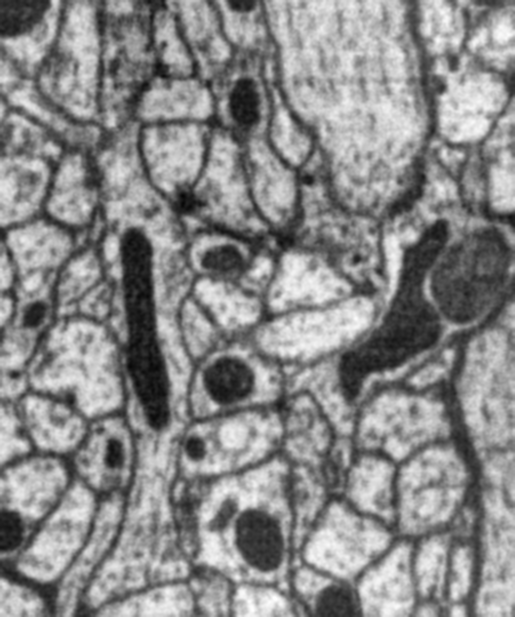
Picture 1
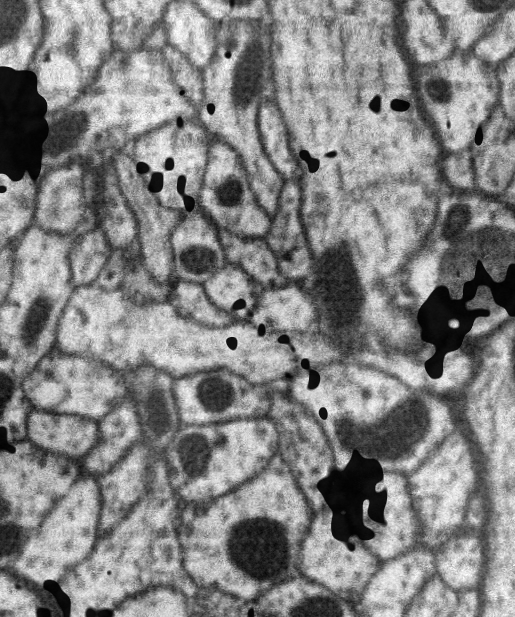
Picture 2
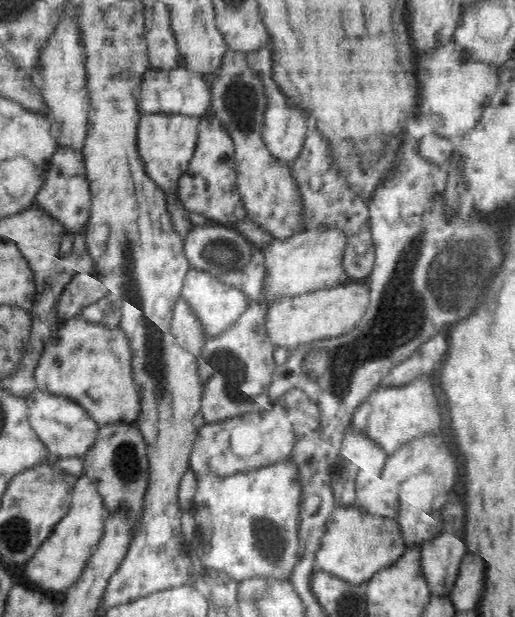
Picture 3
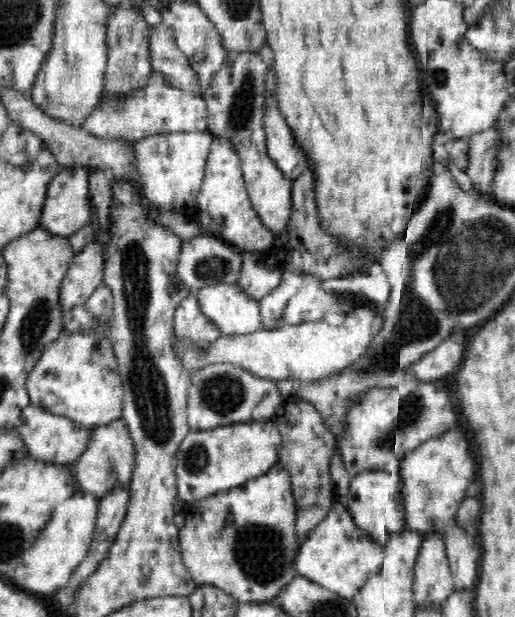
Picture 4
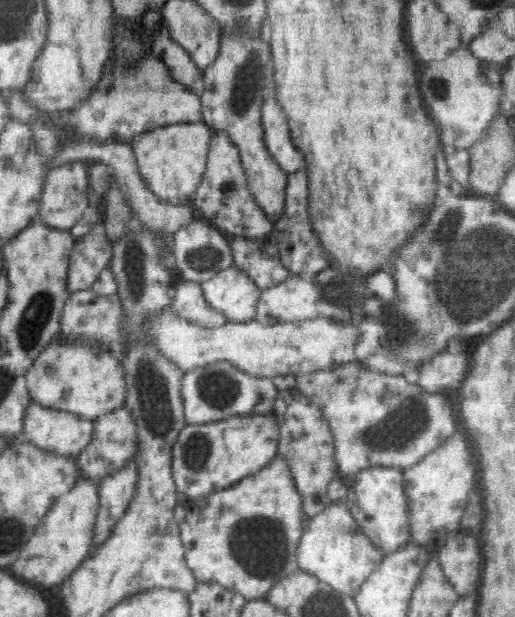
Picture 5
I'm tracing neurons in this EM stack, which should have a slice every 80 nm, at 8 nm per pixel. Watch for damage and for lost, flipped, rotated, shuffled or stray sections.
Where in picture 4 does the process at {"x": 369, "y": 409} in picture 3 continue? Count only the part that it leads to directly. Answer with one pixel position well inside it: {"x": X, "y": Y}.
{"x": 390, "y": 429}

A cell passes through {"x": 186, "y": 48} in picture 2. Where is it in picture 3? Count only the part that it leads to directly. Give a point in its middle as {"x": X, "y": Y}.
{"x": 202, "y": 47}

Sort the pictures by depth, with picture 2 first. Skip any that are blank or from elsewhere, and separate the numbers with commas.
2, 5, 4, 1, 3

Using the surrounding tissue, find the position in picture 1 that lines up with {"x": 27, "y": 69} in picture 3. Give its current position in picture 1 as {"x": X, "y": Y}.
{"x": 37, "y": 75}

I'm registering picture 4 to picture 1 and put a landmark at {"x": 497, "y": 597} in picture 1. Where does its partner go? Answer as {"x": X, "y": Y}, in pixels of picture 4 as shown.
{"x": 497, "y": 588}

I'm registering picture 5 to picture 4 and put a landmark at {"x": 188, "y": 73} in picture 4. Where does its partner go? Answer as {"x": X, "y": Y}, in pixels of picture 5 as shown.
{"x": 188, "y": 64}

